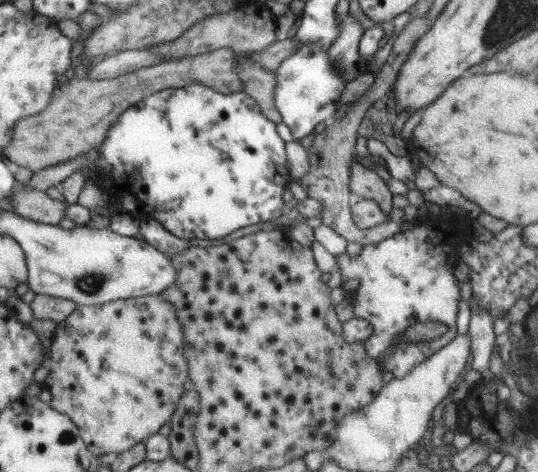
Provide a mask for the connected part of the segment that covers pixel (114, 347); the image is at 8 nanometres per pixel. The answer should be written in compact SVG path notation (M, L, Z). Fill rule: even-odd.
M161 294L98 306L76 305L72 314L56 325L51 338L50 370L44 383L51 393L50 404L76 423L81 439L95 456L126 452L169 423L184 394L189 369L184 354L184 327L176 307Z

